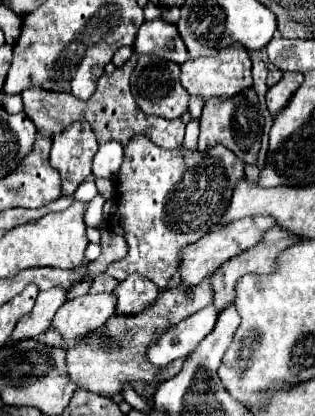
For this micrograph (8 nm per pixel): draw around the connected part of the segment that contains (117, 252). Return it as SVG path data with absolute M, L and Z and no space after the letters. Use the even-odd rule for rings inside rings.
M110 230L102 232L100 246L102 246L102 254L94 262L88 262L88 270L86 270L88 276L102 274L112 262L116 262L116 260L126 256L126 242L124 242L124 238L118 236L118 234L112 234Z

